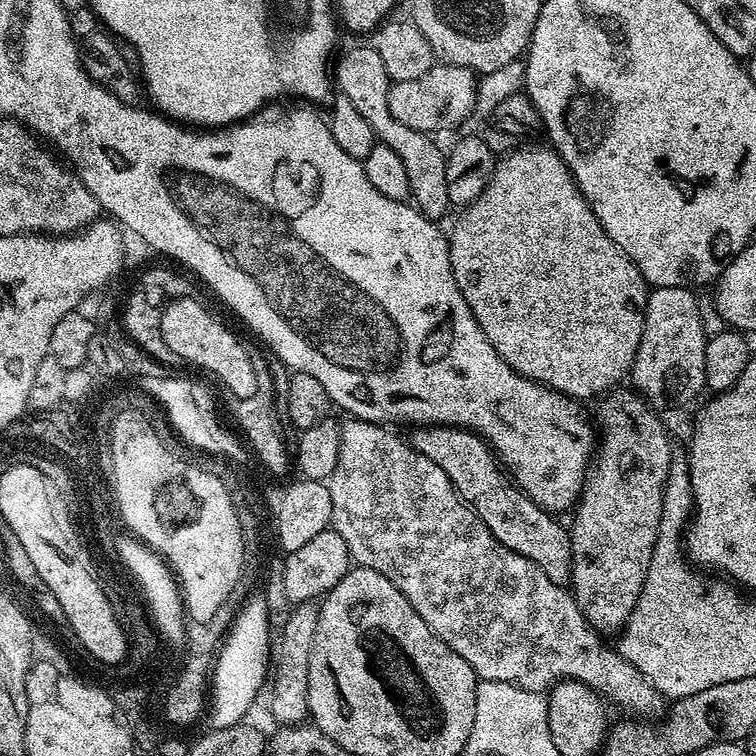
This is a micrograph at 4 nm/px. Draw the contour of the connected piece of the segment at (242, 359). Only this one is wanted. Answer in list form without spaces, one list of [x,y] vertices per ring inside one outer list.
[[[169,299],[163,305],[162,338],[166,338],[170,350],[178,354],[185,365],[194,364],[213,372],[233,393],[235,399],[250,398],[256,392],[256,364],[248,357],[244,344],[216,316],[208,316],[204,308],[200,308],[199,299]]]

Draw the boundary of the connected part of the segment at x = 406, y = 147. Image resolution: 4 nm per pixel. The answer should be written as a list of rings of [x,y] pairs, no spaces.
[[[375,47],[352,48],[344,57],[337,59],[334,64],[334,84],[339,95],[350,98],[354,102],[358,114],[370,122],[370,130],[374,130],[377,141],[394,150],[406,168],[406,177],[409,178],[411,199],[420,213],[428,219],[439,221],[440,216],[450,211],[447,196],[446,180],[446,152],[435,144],[433,137],[426,132],[410,130],[404,126],[394,114],[390,114],[388,90],[390,81],[386,74],[386,66],[382,66],[382,58],[378,58]]]

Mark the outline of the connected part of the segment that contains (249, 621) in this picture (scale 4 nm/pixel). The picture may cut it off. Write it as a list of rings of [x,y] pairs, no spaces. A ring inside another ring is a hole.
[[[258,590],[251,591],[236,613],[232,626],[221,643],[220,654],[214,660],[208,706],[209,725],[212,728],[226,729],[241,723],[263,684],[265,687],[270,670],[270,631],[272,625],[264,595]]]

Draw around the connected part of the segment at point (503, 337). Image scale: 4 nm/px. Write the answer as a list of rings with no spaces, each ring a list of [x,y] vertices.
[[[521,146],[515,152],[507,153],[495,165],[495,171],[489,178],[488,185],[472,204],[459,213],[461,214],[460,221],[453,226],[452,232],[450,228],[448,236],[450,262],[452,263],[452,273],[458,282],[458,290],[462,290],[462,298],[466,298],[482,334],[486,334],[490,346],[494,346],[494,350],[498,350],[500,357],[520,376],[530,378],[539,384],[545,384],[547,388],[553,388],[567,396],[573,396],[574,399],[581,402],[588,402],[591,396],[601,395],[600,397],[603,397],[609,390],[615,389],[619,385],[616,383],[623,376],[625,379],[631,373],[632,363],[638,354],[638,342],[642,342],[644,311],[650,286],[642,278],[638,266],[634,266],[632,259],[609,238],[606,230],[602,230],[594,210],[590,210],[586,198],[578,190],[566,162],[562,162],[562,158],[556,153],[555,148],[543,147]]]

